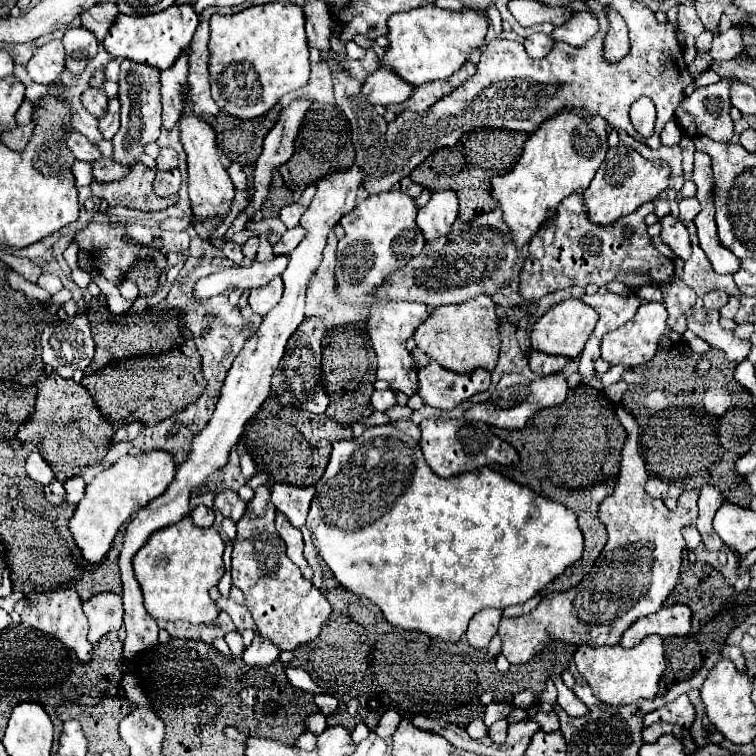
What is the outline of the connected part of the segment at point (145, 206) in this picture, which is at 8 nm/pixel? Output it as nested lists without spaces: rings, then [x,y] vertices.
[[[137,161],[123,179],[113,183],[91,183],[91,191],[93,197],[105,199],[111,207],[123,205],[139,211],[159,211],[175,205],[179,201],[177,195],[163,199],[153,193],[153,179],[155,169],[149,169],[147,165]]]

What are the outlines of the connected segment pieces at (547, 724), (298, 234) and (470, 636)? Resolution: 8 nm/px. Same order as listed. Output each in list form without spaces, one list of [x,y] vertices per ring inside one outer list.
[[[531,705],[531,707],[527,709],[527,713],[533,715],[533,719],[541,725],[543,731],[547,731],[547,733],[551,733],[551,731],[559,731],[559,717],[557,717],[555,711],[551,711],[549,715],[547,715],[547,713],[533,713],[533,705]]]
[[[301,227],[285,231],[285,235],[281,237],[281,241],[273,245],[273,253],[275,255],[289,255],[301,243],[303,237],[305,237],[305,229],[301,229]]]
[[[485,609],[479,611],[467,629],[467,641],[471,647],[475,649],[485,649],[489,645],[489,641],[493,639],[493,635],[497,633],[499,627],[499,619],[501,619],[501,611],[497,609]]]

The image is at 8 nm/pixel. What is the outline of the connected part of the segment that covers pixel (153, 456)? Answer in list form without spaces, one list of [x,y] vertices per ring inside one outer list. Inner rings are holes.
[[[151,449],[139,455],[125,455],[115,465],[103,469],[85,489],[85,497],[77,503],[75,515],[69,521],[69,531],[75,537],[83,557],[91,563],[99,563],[109,551],[119,527],[137,511],[141,511],[151,499],[165,493],[177,473],[175,455],[165,449]]]

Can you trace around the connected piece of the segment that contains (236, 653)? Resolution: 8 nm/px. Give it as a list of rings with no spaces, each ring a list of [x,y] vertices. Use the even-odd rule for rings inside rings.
[[[233,631],[233,633],[229,633],[229,635],[225,635],[225,641],[227,641],[227,645],[229,645],[229,649],[231,649],[231,653],[233,653],[233,657],[235,657],[235,659],[239,659],[239,657],[243,655],[243,649],[245,649],[245,645],[243,645],[243,637],[241,637],[241,633],[237,633],[237,631]]]

